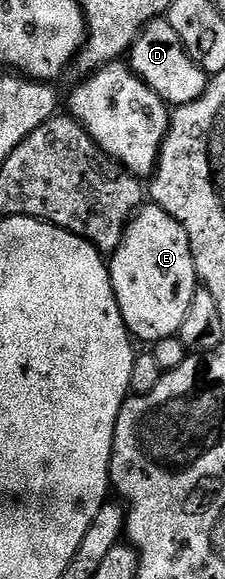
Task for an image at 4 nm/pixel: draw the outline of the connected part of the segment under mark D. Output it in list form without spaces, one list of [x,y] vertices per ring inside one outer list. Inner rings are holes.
[[[168,19],[150,21],[142,29],[133,41],[127,61],[133,72],[147,83],[147,87],[151,87],[151,91],[155,91],[155,95],[159,95],[170,107],[199,99],[209,85],[209,77],[189,58],[189,52],[183,47],[179,35],[175,35],[175,27],[171,27]]]

